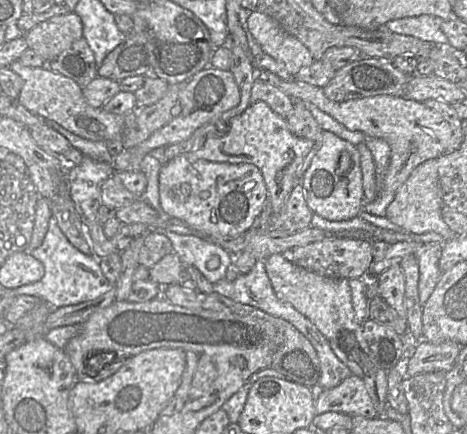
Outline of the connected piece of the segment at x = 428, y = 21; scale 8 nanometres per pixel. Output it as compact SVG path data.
M419 15L405 17L386 22L384 25L390 31L419 38L424 41L431 41L438 44L448 45L447 36L441 30L442 19L432 15Z

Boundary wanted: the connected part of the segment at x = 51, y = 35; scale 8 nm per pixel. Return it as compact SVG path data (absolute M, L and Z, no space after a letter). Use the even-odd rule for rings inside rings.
M75 12L51 17L24 35L28 48L44 58L47 63L56 59L82 37L82 21Z

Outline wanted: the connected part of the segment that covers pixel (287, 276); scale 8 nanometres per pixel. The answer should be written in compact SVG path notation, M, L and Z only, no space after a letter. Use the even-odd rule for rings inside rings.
M282 254L268 257L265 260L265 267L276 295L290 303L320 330L337 357L352 374L364 381L378 410L377 417L383 416L383 406L387 401L388 371L377 364L364 338L363 324L357 320L353 307L349 279L321 276L288 261Z

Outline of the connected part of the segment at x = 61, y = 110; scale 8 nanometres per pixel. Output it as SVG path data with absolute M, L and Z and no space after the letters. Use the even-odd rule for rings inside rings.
M16 60L10 68L23 80L17 100L32 114L55 121L69 132L91 141L123 138L123 115L90 106L83 96L82 88L74 80L52 71L47 65L27 67Z

